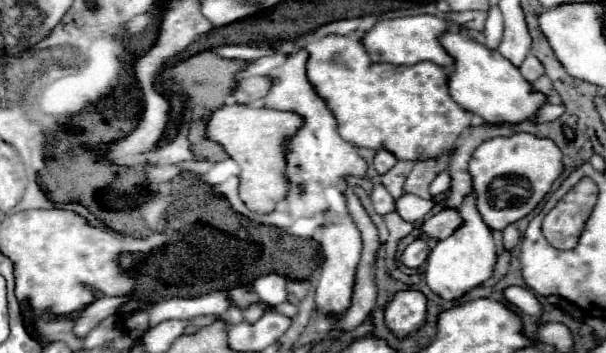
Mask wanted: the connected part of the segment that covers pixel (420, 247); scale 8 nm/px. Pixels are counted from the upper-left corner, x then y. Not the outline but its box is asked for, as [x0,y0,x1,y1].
[396,239,428,271]

